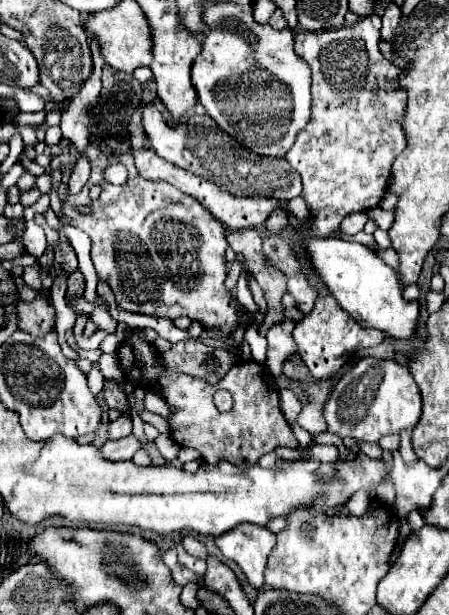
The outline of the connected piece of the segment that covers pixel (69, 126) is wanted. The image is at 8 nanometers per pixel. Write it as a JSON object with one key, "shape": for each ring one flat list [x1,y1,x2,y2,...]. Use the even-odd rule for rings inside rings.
{"shape":[[90,40,90,48,94,58,92,80,86,82,80,88,80,92,72,96,72,102,68,98,66,108,62,112,62,120,60,120,62,138,68,140,78,150,84,150,88,144,88,116,90,116,90,110,94,110,96,104,100,102,100,70,104,66,104,58,100,56,100,50,94,44,94,40]]}

